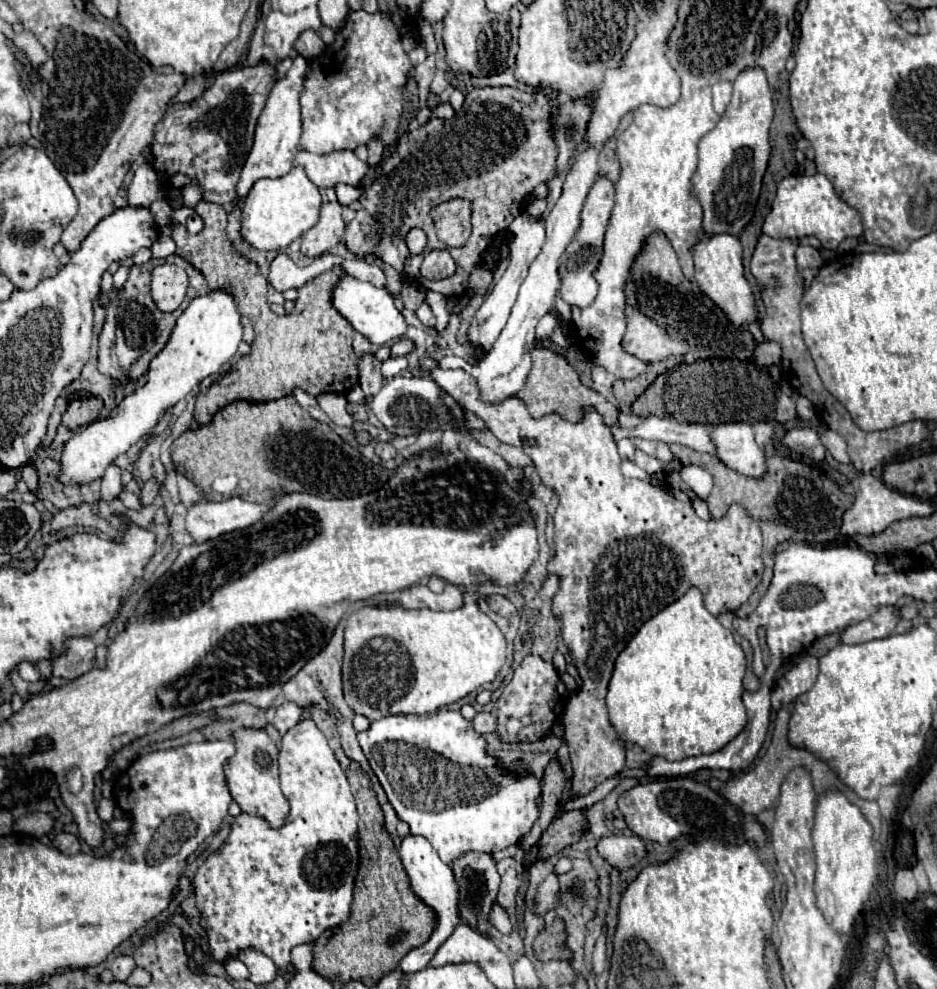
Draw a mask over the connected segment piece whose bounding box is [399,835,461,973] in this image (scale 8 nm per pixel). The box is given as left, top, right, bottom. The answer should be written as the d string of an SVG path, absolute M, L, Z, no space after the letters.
M415 835L405 837L401 843L401 849L399 849L399 855L401 855L403 867L409 875L413 893L435 913L435 929L433 929L433 935L429 937L429 941L417 949L411 949L401 961L401 969L405 973L415 973L415 971L425 969L431 963L435 951L447 941L451 931L455 931L455 927L461 923L461 919L459 919L459 883L455 883L455 875L453 875L451 867L439 859L437 851L431 847L431 843L425 837L415 837Z

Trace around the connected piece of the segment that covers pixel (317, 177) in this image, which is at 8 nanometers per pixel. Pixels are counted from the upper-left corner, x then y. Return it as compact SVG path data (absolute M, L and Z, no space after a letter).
M307 151L297 153L297 165L301 165L307 177L319 189L333 189L339 183L359 187L367 173L367 163L359 161L353 151L335 151L329 155L313 155Z

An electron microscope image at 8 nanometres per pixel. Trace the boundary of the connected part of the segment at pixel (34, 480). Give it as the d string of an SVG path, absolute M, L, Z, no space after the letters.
M25 465L25 467L23 467L23 471L21 471L21 477L23 477L23 481L27 483L27 487L29 487L29 491L31 491L31 493L39 489L39 473L35 471L35 467Z

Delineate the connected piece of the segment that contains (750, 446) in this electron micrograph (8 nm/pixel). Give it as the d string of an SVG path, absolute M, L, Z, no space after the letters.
M721 423L721 425L717 425L715 431L713 431L713 441L715 441L715 445L717 445L715 455L717 455L727 467L739 471L741 475L753 477L753 479L761 479L763 475L767 475L765 449L755 443L755 431L751 429L749 423Z

